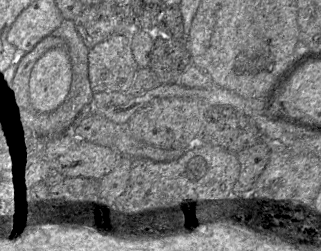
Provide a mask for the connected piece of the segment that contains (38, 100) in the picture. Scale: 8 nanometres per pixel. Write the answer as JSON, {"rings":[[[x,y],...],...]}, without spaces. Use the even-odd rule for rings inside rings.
{"rings":[[[55,47],[47,50],[33,65],[27,87],[28,103],[33,107],[34,115],[36,110],[40,112],[51,112],[57,109],[69,94],[72,82],[72,63],[67,50],[64,47]]]}

